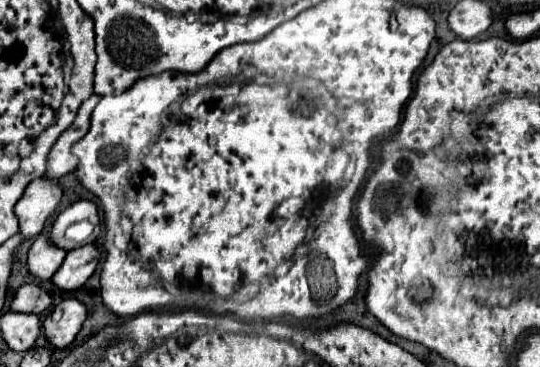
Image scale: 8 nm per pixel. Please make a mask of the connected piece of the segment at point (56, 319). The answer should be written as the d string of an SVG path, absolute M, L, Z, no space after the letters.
M76 298L62 300L58 306L52 308L48 320L44 320L46 340L54 348L70 346L74 342L76 334L80 332L86 316L88 316L88 310L80 300L76 300Z

